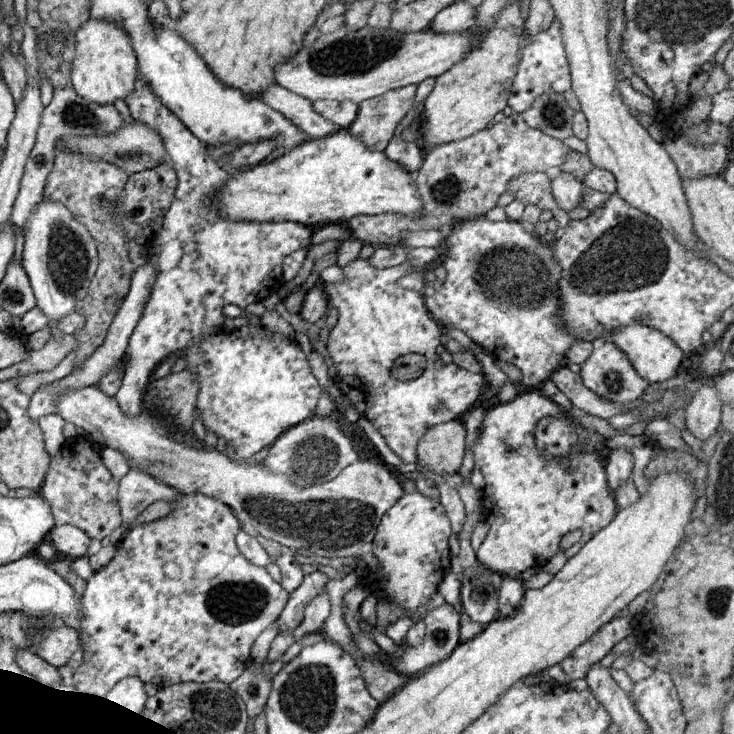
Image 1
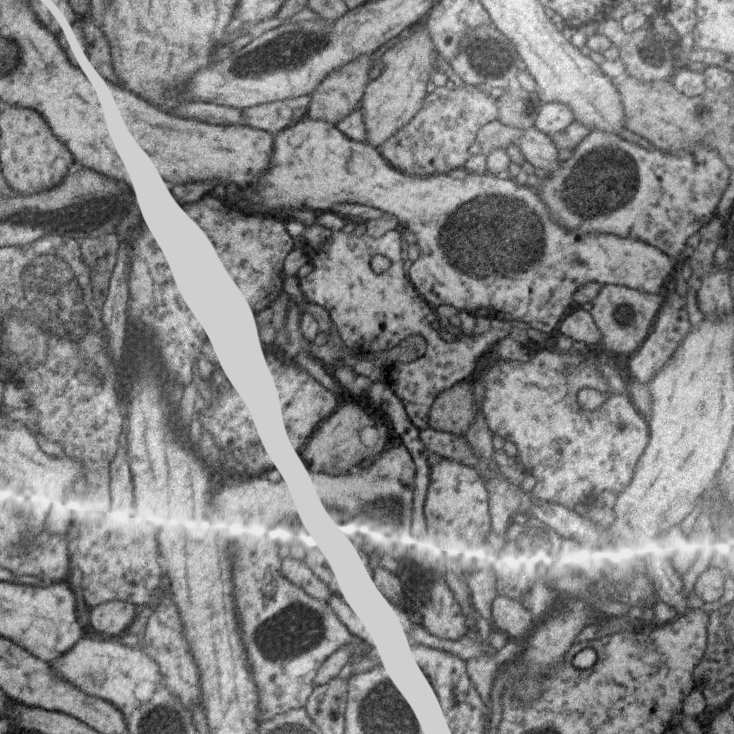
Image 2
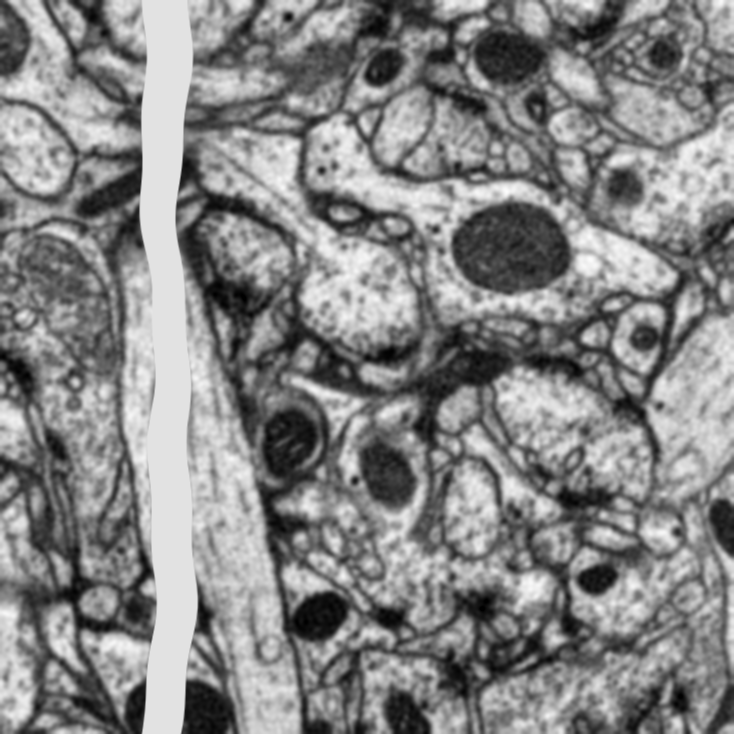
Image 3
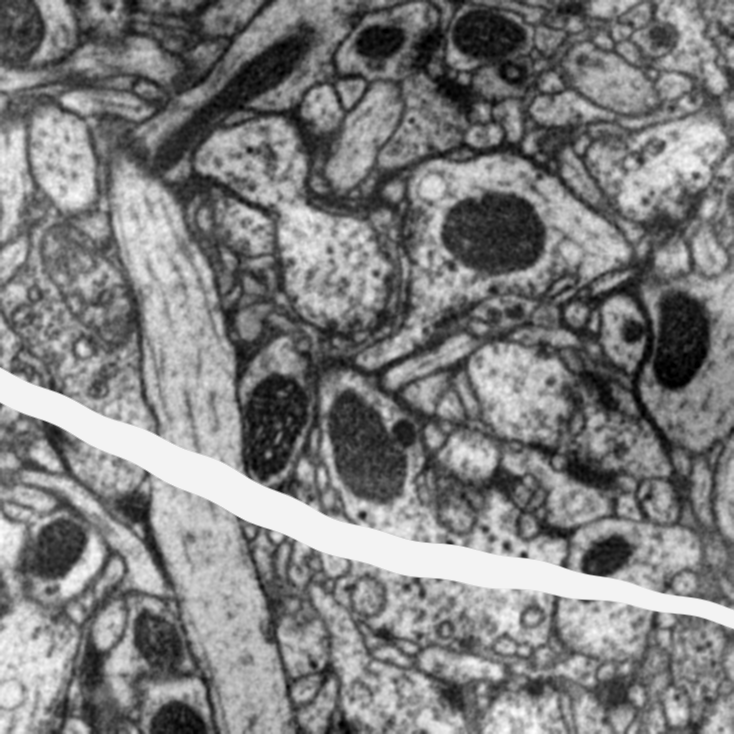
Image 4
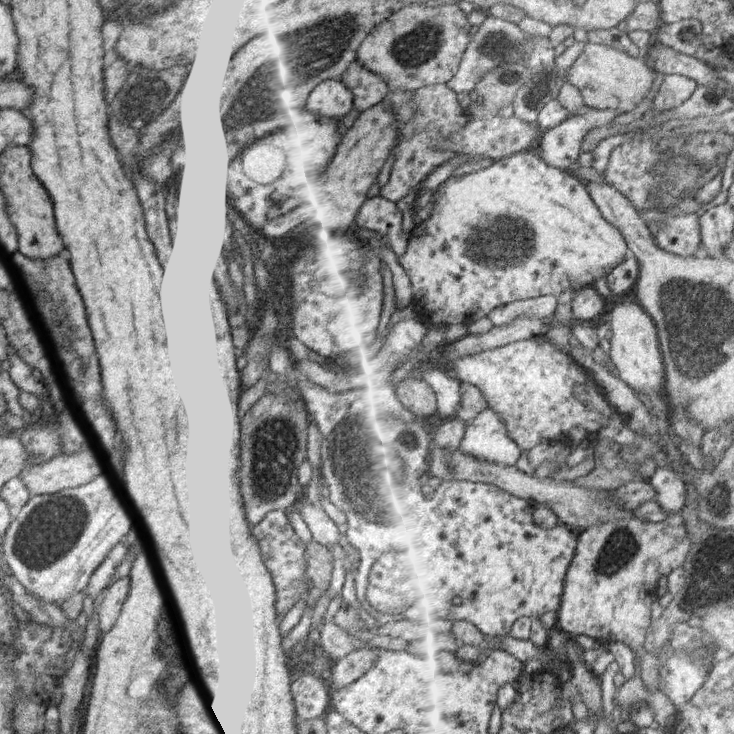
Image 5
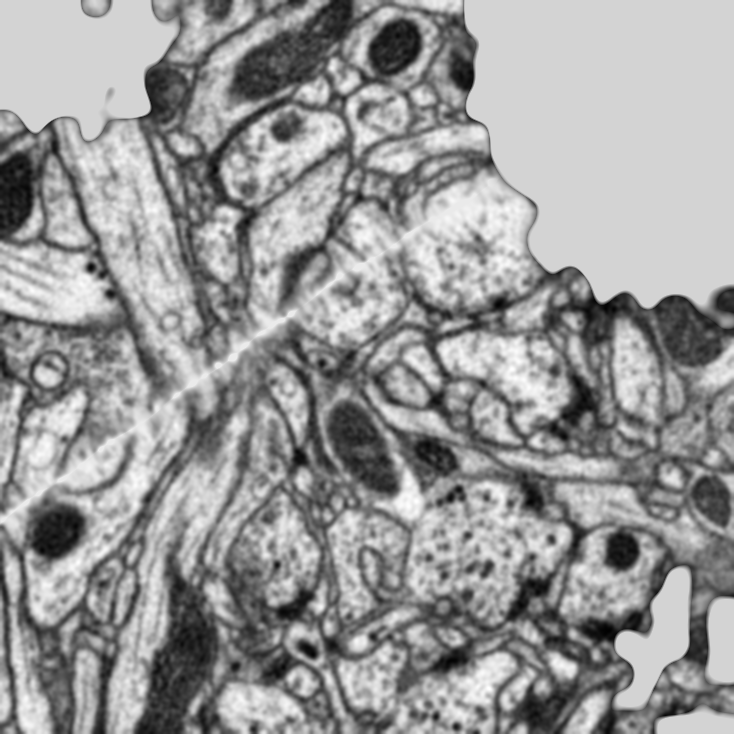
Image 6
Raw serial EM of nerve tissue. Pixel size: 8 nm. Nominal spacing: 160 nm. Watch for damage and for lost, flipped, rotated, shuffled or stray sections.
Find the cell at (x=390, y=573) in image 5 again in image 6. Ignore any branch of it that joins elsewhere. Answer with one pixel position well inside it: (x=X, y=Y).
(x=355, y=529)

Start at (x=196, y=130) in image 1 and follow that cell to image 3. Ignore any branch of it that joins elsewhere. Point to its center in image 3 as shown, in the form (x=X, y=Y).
(x=356, y=293)

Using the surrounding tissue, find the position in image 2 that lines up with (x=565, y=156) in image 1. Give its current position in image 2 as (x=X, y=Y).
(x=514, y=107)

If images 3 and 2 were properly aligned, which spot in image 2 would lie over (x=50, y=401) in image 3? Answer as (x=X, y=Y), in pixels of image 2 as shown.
(x=45, y=413)

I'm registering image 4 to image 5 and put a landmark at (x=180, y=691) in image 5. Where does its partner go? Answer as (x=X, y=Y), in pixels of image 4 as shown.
(x=174, y=708)

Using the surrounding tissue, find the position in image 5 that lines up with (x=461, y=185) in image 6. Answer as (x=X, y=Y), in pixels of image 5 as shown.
(x=482, y=174)

